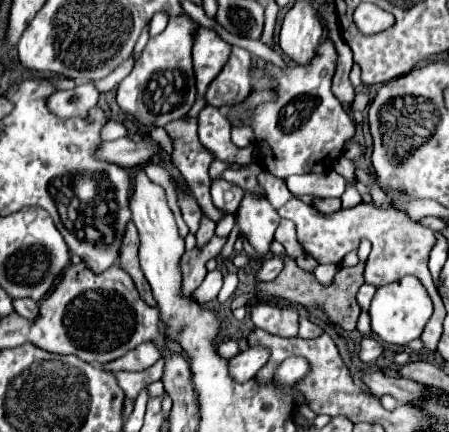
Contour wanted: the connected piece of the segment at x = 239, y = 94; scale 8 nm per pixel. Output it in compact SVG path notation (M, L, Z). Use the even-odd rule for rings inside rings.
M239 47L239 51L233 51L231 61L221 69L219 77L209 85L207 91L207 103L215 107L229 107L241 103L249 91L251 91L251 55Z

